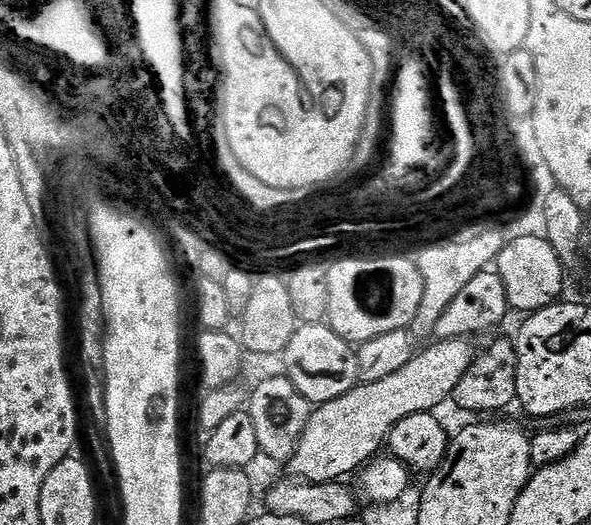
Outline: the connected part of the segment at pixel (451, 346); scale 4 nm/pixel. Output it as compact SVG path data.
M467 338L436 339L427 349L416 351L415 357L397 374L381 378L381 382L355 385L349 394L333 398L333 402L318 405L312 411L305 434L289 462L292 477L302 478L309 484L329 484L342 481L343 476L358 473L380 455L379 447L388 443L393 426L409 414L435 412L451 400L453 390L465 370L475 360L477 349Z

